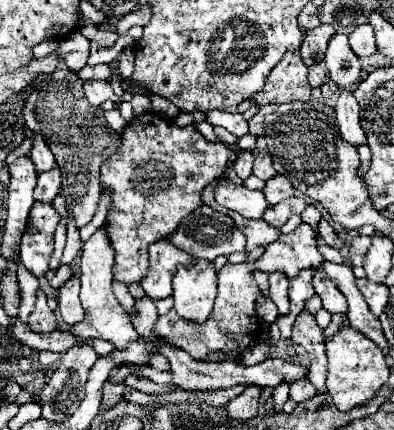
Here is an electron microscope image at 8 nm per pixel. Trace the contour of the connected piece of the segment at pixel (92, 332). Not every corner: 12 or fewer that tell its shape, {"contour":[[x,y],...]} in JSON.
{"contour":[[99,227],[81,251],[85,319],[69,333],[137,341],[111,291],[115,249]]}

